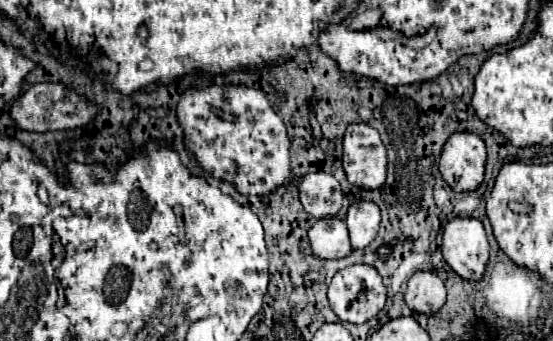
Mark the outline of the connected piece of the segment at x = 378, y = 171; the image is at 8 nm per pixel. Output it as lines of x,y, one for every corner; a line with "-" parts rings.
350,123
344,135
342,165
348,181
360,189
382,189
388,155
380,133
368,123

